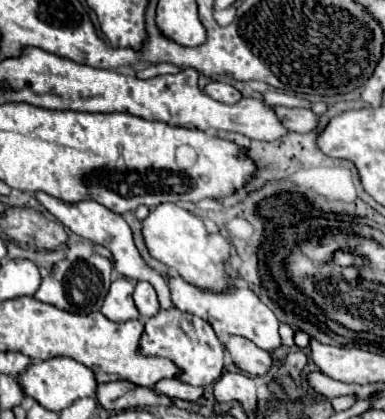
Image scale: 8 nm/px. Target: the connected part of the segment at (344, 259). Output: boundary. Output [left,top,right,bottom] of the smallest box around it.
[335,253,365,267]

